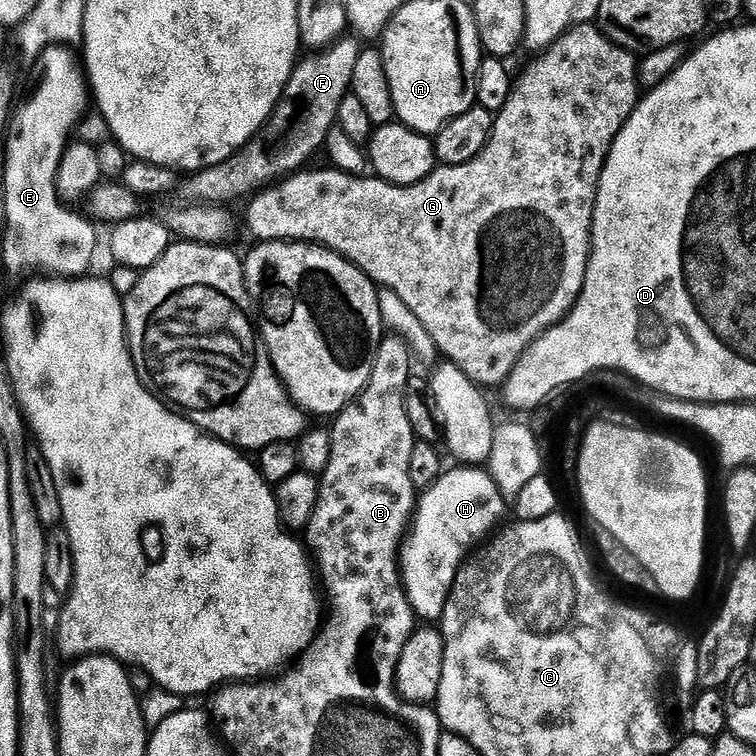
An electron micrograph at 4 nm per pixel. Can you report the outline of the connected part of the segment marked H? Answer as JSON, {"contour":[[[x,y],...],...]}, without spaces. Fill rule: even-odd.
{"contour":[[[456,466],[453,472],[445,471],[436,485],[419,497],[414,525],[402,552],[402,575],[412,608],[421,621],[439,621],[443,617],[450,604],[457,572],[469,553],[497,527],[495,524],[504,507],[504,495],[480,466]]]}

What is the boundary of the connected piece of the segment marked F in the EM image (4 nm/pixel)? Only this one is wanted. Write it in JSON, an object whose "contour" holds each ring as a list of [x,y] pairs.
{"contour":[[[343,40],[333,43],[327,50],[309,55],[312,56],[309,60],[301,59],[293,68],[278,112],[278,120],[280,116],[280,124],[288,133],[277,134],[277,148],[263,148],[260,142],[253,142],[235,152],[226,163],[203,169],[204,196],[209,205],[223,205],[223,200],[236,200],[256,186],[269,185],[272,178],[297,173],[319,148],[321,151],[327,145],[330,130],[338,124],[338,110],[350,95],[354,65],[362,51],[361,45]]]}

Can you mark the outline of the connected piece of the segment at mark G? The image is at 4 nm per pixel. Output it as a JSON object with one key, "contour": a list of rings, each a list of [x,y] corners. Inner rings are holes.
{"contour":[[[591,23],[571,28],[537,56],[540,56],[537,60],[529,62],[524,76],[515,77],[506,106],[502,106],[502,110],[495,113],[492,121],[492,137],[476,160],[453,168],[437,167],[427,180],[419,180],[417,184],[407,186],[390,184],[387,180],[379,178],[364,180],[368,178],[363,175],[350,176],[339,170],[327,170],[328,172],[302,170],[291,175],[280,189],[272,186],[261,191],[261,196],[254,197],[252,205],[248,208],[248,220],[252,223],[252,230],[259,241],[311,242],[316,246],[331,248],[340,256],[345,256],[351,264],[361,268],[371,278],[373,284],[398,294],[398,298],[402,298],[402,302],[410,306],[414,318],[418,318],[418,322],[426,326],[426,334],[430,334],[430,338],[436,343],[437,353],[441,357],[445,356],[443,358],[445,361],[461,368],[477,386],[485,386],[484,384],[498,386],[507,380],[512,368],[519,362],[520,355],[532,346],[533,340],[555,328],[579,300],[588,269],[588,254],[592,251],[592,219],[602,170],[606,166],[608,155],[618,134],[624,129],[626,122],[634,114],[636,105],[642,99],[637,57],[627,48],[618,46],[609,36],[604,35],[599,27]]]}

